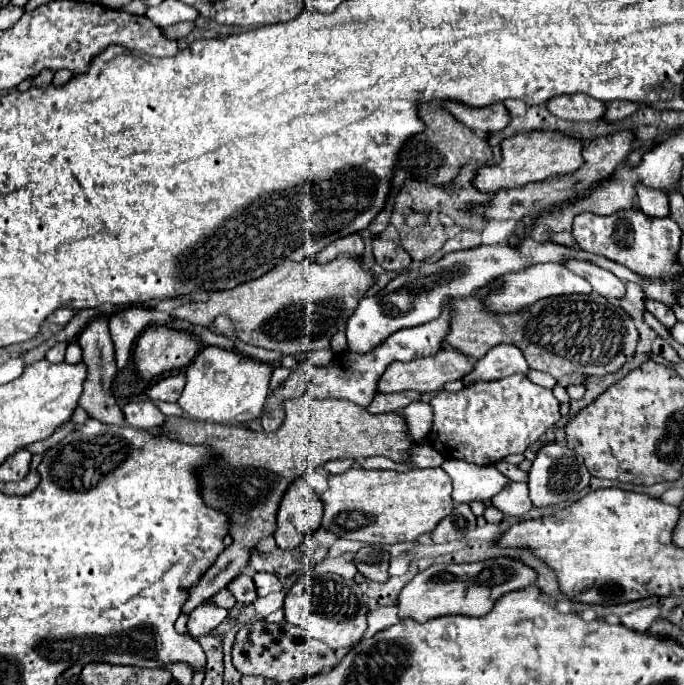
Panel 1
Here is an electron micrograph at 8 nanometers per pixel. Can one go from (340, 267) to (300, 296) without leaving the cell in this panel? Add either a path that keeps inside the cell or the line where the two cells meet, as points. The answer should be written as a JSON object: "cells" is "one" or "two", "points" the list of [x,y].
{"cells":"one","points":[[320,278]]}

